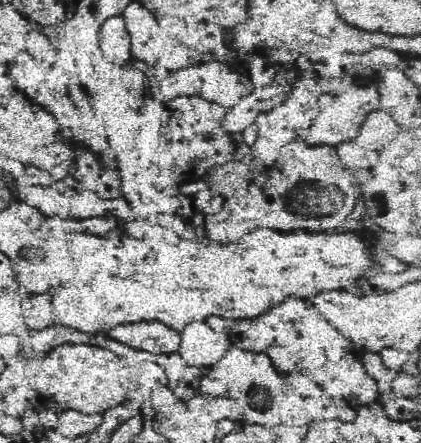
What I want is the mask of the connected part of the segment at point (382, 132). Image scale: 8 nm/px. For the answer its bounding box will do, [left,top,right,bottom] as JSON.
[355,108,401,150]

